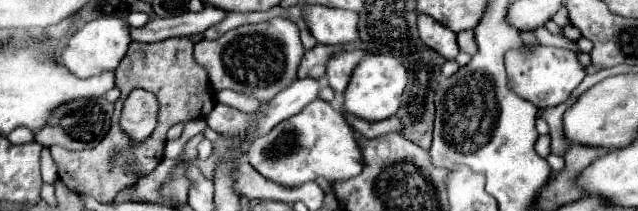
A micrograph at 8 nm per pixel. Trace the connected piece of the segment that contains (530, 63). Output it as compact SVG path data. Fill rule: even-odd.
M530 31L522 33L522 41L526 45L524 51L510 51L506 53L506 71L510 75L510 87L524 99L532 101L538 109L554 107L570 97L570 93L576 89L576 85L584 79L584 67L578 63L576 55L570 49L558 49L558 47L544 47L536 43L534 35Z

